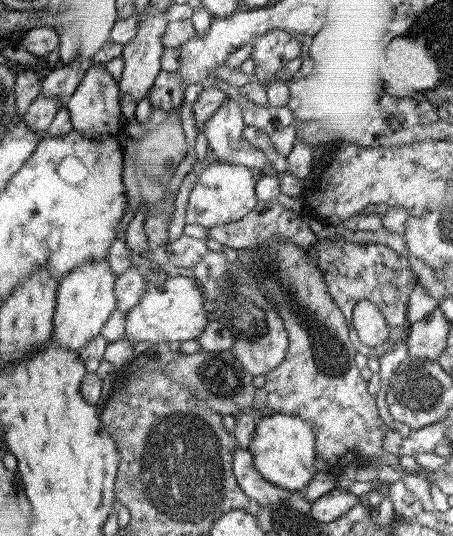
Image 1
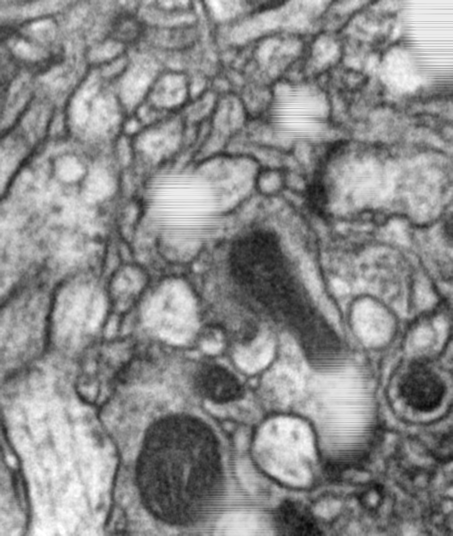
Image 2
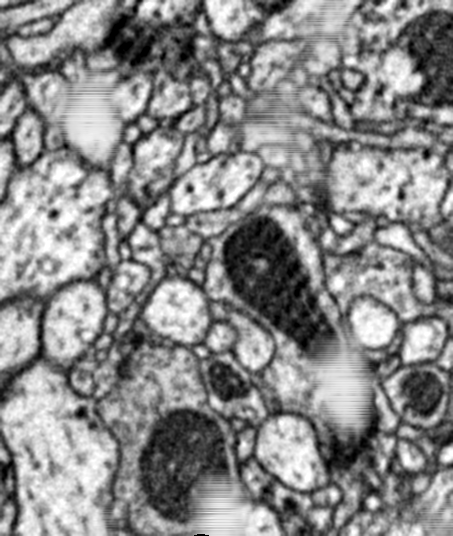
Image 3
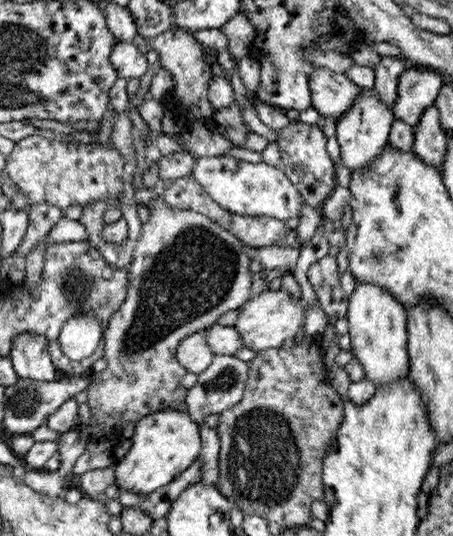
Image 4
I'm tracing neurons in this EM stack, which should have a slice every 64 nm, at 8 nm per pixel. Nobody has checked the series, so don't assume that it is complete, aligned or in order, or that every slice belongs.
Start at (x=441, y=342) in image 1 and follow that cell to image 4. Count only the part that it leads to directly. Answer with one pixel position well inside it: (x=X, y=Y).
(x=29, y=357)

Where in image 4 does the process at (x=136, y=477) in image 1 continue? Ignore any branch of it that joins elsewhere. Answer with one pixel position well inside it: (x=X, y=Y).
(x=269, y=442)

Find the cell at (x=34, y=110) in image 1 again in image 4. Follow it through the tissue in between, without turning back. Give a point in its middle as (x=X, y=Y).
(x=430, y=144)

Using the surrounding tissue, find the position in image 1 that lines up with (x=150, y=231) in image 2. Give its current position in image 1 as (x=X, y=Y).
(x=154, y=237)

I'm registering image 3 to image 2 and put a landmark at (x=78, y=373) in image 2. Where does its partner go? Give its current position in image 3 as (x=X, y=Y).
(x=74, y=368)

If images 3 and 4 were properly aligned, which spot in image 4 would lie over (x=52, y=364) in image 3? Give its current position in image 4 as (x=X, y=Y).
(x=390, y=369)

